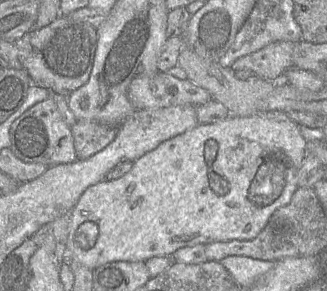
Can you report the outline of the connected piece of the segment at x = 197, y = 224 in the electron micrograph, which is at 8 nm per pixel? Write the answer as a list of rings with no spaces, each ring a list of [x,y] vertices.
[[[268,111],[248,117],[231,115],[218,123],[198,124],[194,128],[162,142],[157,148],[134,161],[131,170],[121,178],[104,179],[83,192],[70,213],[66,242],[67,261],[75,261],[94,270],[109,262],[145,262],[152,257],[172,257],[178,249],[197,244],[254,239],[264,229],[272,214],[280,207],[287,205],[298,189],[298,173],[306,156],[306,144],[306,140],[299,131],[299,125],[282,111]]]

